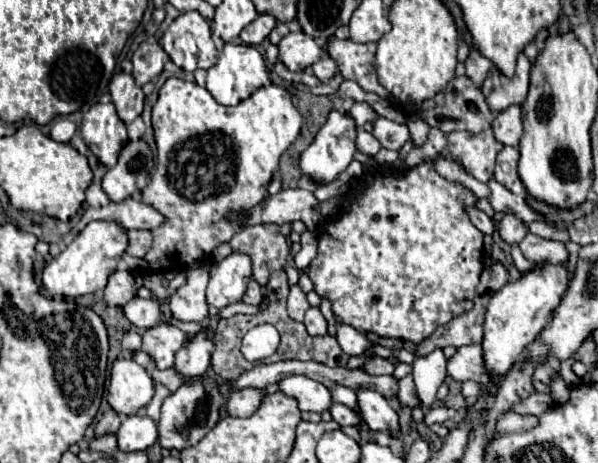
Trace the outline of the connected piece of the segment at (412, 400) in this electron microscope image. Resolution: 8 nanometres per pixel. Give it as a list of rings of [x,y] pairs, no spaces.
[[[407,374],[405,378],[399,380],[399,394],[397,394],[401,406],[419,406],[419,398],[415,394],[415,384],[411,374]]]

